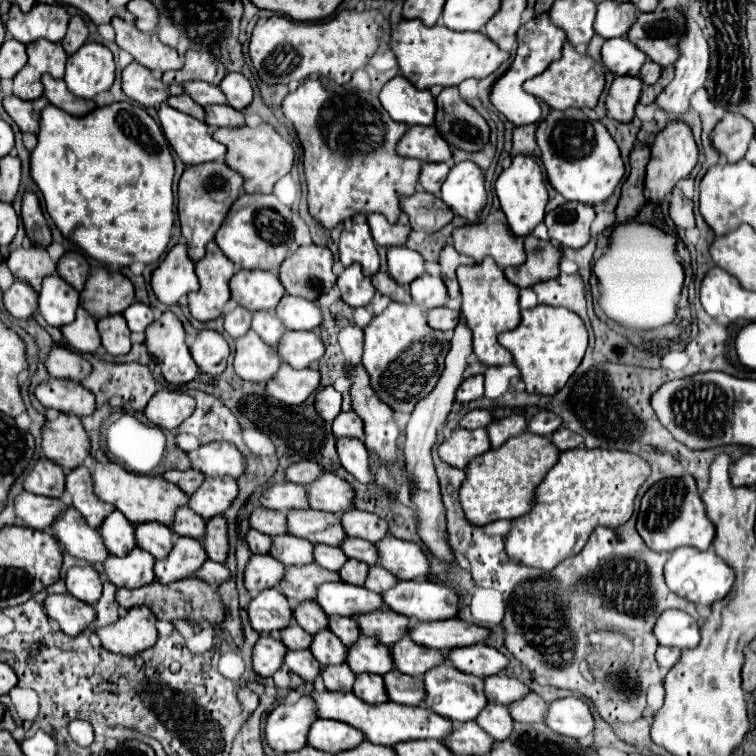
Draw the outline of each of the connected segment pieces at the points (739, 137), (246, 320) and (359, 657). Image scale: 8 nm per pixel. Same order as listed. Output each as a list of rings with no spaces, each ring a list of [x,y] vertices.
[[[726,114],[710,134],[714,148],[726,156],[728,162],[738,162],[744,158],[750,140],[754,138],[754,128],[744,116]]]
[[[234,308],[232,312],[228,312],[224,316],[224,330],[232,336],[232,338],[240,338],[250,330],[250,318],[252,314],[244,308]]]
[[[360,636],[360,640],[348,648],[348,666],[354,674],[388,674],[394,668],[392,650],[378,640],[372,640],[368,636]]]

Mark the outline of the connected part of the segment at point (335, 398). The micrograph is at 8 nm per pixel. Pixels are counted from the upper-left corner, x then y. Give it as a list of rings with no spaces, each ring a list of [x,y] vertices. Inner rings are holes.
[[[326,386],[326,388],[322,388],[322,390],[316,394],[314,408],[316,408],[316,412],[318,412],[324,420],[332,422],[332,420],[340,414],[340,404],[342,404],[340,392],[336,392],[332,386]]]

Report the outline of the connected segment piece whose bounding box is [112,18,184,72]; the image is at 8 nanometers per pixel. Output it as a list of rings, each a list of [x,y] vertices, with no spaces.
[[[120,18],[112,20],[116,30],[116,44],[130,52],[134,60],[150,70],[180,70],[184,66],[178,52],[166,44],[162,44],[156,32],[142,32],[134,24],[128,24]]]

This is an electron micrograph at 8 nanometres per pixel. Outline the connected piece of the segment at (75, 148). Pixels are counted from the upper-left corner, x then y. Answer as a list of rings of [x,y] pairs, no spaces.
[[[114,102],[80,118],[48,104],[42,110],[38,144],[30,154],[30,174],[62,236],[76,242],[94,260],[130,266],[132,262],[156,262],[164,254],[174,224],[174,160],[160,126],[138,104]]]

